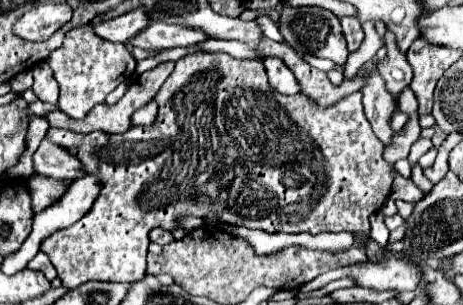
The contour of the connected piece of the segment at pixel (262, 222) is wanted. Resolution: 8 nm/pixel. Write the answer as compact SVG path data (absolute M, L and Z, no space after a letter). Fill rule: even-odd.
M195 52L195 54L183 56L175 62L175 70L165 80L165 84L157 92L155 100L159 104L159 114L151 126L135 126L129 132L117 134L117 136L111 136L111 134L107 136L105 132L77 134L77 132L69 132L69 130L61 130L61 128L49 128L49 132L45 136L45 138L51 138L51 142L61 144L67 150L71 150L71 154L75 154L83 162L85 170L89 174L97 174L103 182L99 198L93 202L91 210L79 222L75 222L69 228L53 232L40 244L41 252L45 252L51 258L51 262L57 268L57 274L63 280L63 286L67 286L67 288L77 288L89 280L99 280L99 282L135 282L135 280L139 280L143 274L146 274L149 230L153 230L155 226L161 226L165 230L175 230L179 216L193 214L193 216L209 218L209 220L219 216L219 220L225 224L257 228L263 232L287 232L287 234L299 234L299 232L319 234L319 232L343 232L343 230L345 232L369 232L369 216L375 214L377 210L381 210L381 206L385 204L385 200L391 194L395 168L393 168L393 164L385 162L385 158L383 158L383 144L375 138L371 124L367 122L367 118L363 114L363 104L361 104L359 92L341 98L337 104L333 104L329 108L319 108L305 94L285 96L285 94L275 92L269 86L267 74L259 60L237 60L223 52L215 52L215 54ZM235 160L243 162L243 166L247 168L245 174L239 172L239 168L235 168Z

